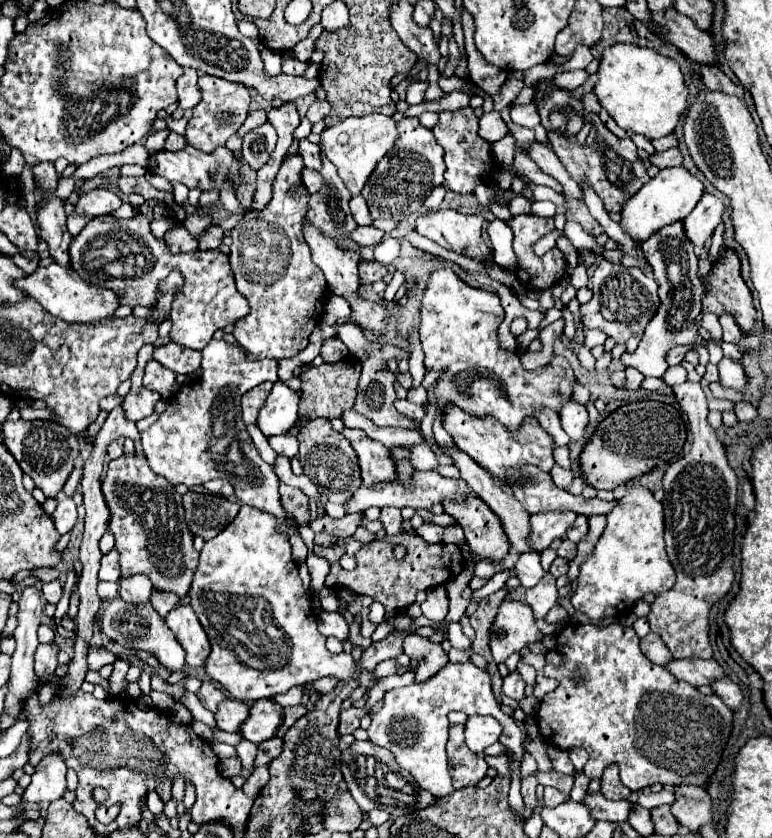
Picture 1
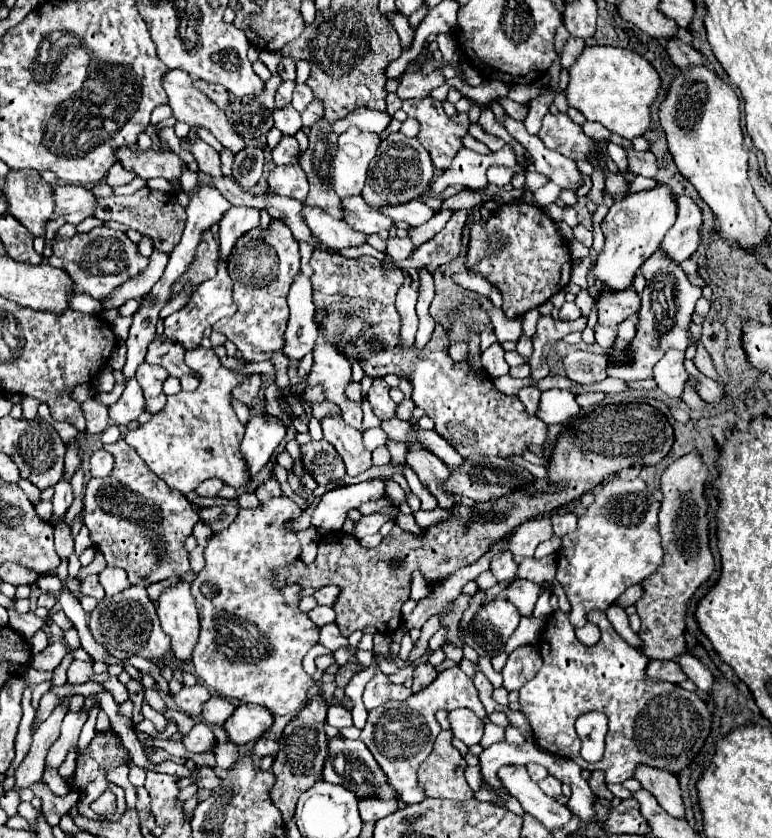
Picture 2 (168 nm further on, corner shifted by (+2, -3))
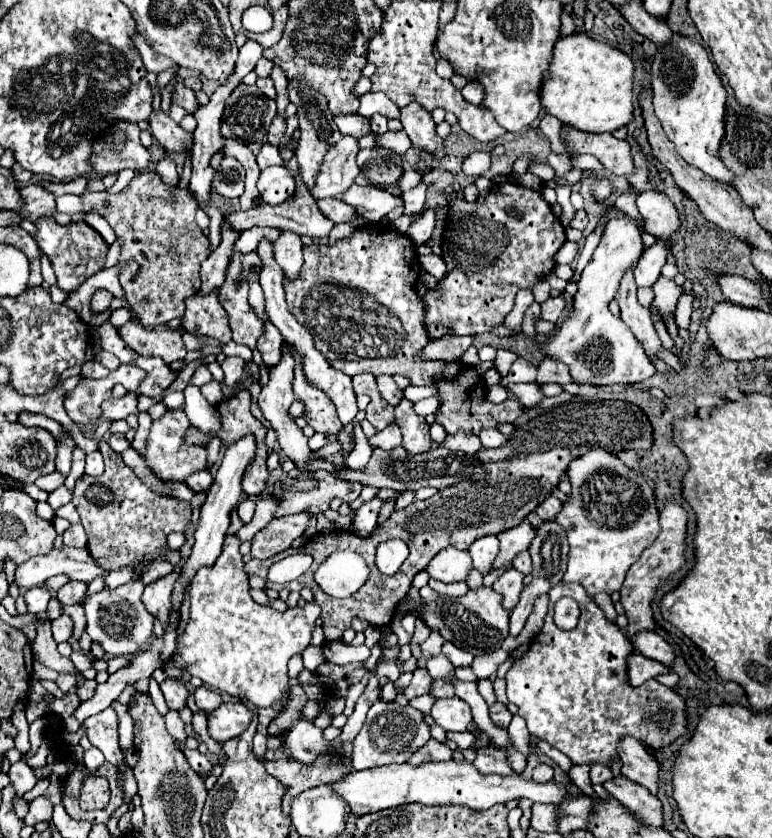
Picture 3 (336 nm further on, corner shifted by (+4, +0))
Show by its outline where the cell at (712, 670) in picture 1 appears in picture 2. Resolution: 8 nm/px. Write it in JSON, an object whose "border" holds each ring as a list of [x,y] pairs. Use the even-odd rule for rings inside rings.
{"border":[[[650,659],[648,665],[646,665],[646,675],[650,679],[656,679],[656,681],[670,681],[670,683],[686,681],[686,675],[682,673],[682,669],[678,669],[678,665],[674,665],[674,661]]]}

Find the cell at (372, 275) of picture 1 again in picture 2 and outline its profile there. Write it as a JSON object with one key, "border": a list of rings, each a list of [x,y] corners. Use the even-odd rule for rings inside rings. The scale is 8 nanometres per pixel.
{"border":[[[316,249],[310,259],[310,267],[314,275],[310,277],[314,287],[314,305],[316,311],[324,311],[326,315],[318,319],[318,325],[324,333],[324,339],[332,343],[346,359],[358,359],[362,363],[364,375],[368,377],[384,377],[384,375],[398,375],[400,379],[408,379],[412,385],[412,401],[416,407],[424,409],[426,415],[436,423],[436,431],[462,455],[462,457],[476,457],[476,455],[520,455],[526,445],[542,445],[546,441],[546,423],[538,417],[530,417],[524,405],[516,397],[502,395],[488,377],[482,373],[474,373],[470,365],[456,363],[450,359],[448,347],[448,333],[440,323],[436,323],[430,341],[422,347],[404,347],[400,345],[400,315],[394,307],[396,291],[404,283],[404,273],[398,267],[384,267],[374,257],[358,257],[346,259],[340,253],[330,253],[326,249]]]}

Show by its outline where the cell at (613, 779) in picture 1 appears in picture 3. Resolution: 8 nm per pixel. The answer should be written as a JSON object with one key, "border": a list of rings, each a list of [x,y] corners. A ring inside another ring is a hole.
{"border":[[[572,766],[570,772],[568,772],[570,780],[588,796],[594,794],[594,788],[592,788],[592,782],[590,782],[590,768],[588,766]]]}

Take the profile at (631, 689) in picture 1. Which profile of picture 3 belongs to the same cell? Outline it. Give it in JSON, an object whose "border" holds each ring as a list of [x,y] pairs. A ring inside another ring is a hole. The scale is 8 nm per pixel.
{"border":[[[560,582],[548,592],[548,596],[550,606],[554,606],[564,596],[574,598],[582,614],[574,630],[562,630],[554,624],[554,610],[550,608],[548,616],[544,618],[542,632],[532,640],[526,656],[520,662],[512,664],[506,674],[508,700],[526,720],[530,734],[564,752],[574,764],[602,764],[608,768],[618,758],[618,744],[624,736],[634,736],[650,750],[666,748],[684,736],[690,726],[690,720],[686,716],[686,700],[674,688],[668,688],[658,680],[648,680],[642,686],[632,686],[628,682],[628,656],[632,654],[632,642],[616,624],[606,620],[596,602],[584,594],[584,588],[580,584]]]}

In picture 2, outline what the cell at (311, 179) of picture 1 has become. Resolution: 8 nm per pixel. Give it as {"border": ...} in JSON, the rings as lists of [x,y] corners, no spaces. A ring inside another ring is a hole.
{"border":[[[282,165],[282,167],[274,167],[268,175],[268,189],[274,195],[284,195],[284,197],[292,197],[298,201],[304,201],[308,195],[308,181],[306,181],[306,173],[300,169],[300,165]]]}

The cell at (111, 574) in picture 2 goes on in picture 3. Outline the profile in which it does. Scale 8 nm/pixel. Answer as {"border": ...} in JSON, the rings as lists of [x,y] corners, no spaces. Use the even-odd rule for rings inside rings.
{"border":[[[64,546],[62,550],[52,550],[50,554],[44,554],[40,558],[30,558],[28,562],[24,562],[24,566],[18,566],[16,584],[28,590],[44,586],[44,582],[56,574],[68,574],[70,580],[92,582],[94,578],[108,574],[108,570],[104,570],[90,556],[88,550]]]}

